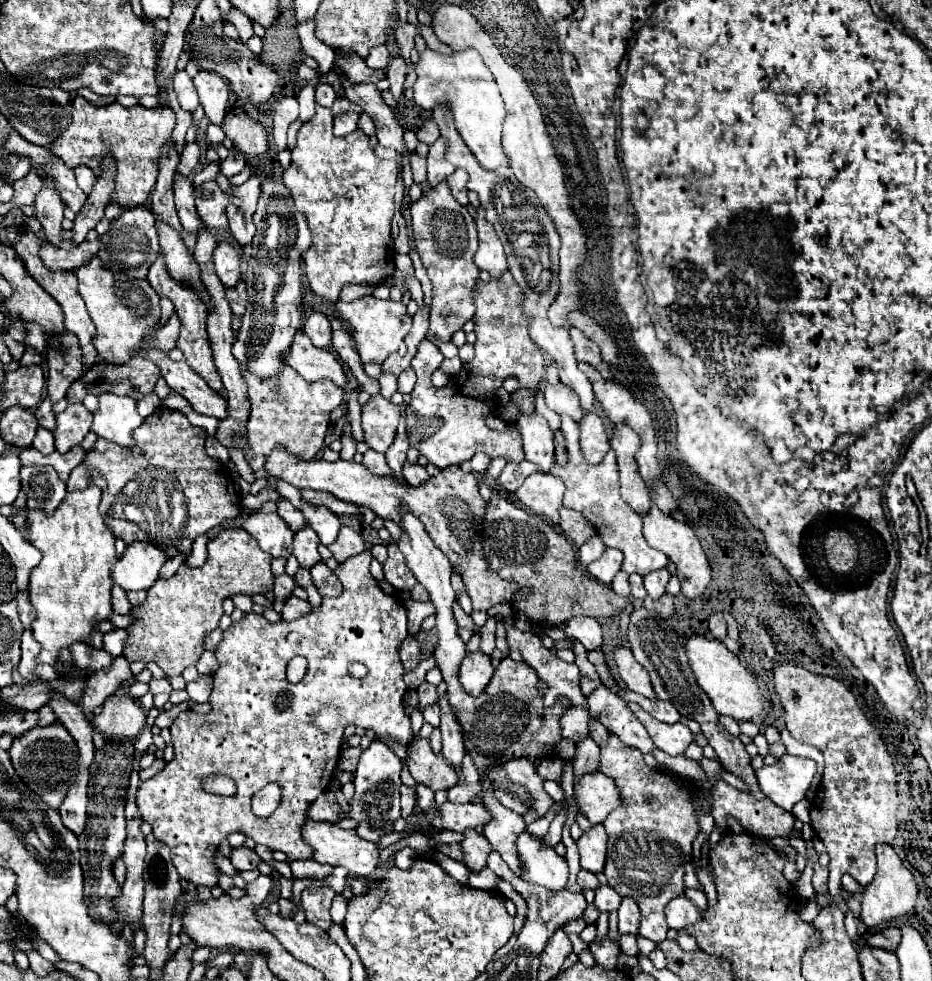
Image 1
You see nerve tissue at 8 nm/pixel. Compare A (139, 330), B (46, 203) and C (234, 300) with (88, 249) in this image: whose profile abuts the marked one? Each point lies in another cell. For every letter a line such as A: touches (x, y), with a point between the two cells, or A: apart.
A: touches (86, 263)
B: touches (54, 244)
C: apart

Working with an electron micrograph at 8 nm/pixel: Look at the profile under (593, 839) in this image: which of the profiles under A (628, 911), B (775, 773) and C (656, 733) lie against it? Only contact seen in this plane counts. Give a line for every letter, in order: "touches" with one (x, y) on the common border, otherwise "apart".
A: apart
B: apart
C: apart

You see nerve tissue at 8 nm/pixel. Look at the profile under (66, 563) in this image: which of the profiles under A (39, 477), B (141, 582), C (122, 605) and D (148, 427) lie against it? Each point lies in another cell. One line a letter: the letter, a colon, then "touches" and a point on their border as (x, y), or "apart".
A: touches (43, 512)
B: touches (111, 572)
C: touches (111, 598)
D: touches (103, 518)

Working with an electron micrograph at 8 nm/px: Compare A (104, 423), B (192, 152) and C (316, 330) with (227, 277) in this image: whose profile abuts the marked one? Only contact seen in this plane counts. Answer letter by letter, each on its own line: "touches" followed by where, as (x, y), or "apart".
A: apart
B: apart
C: apart

